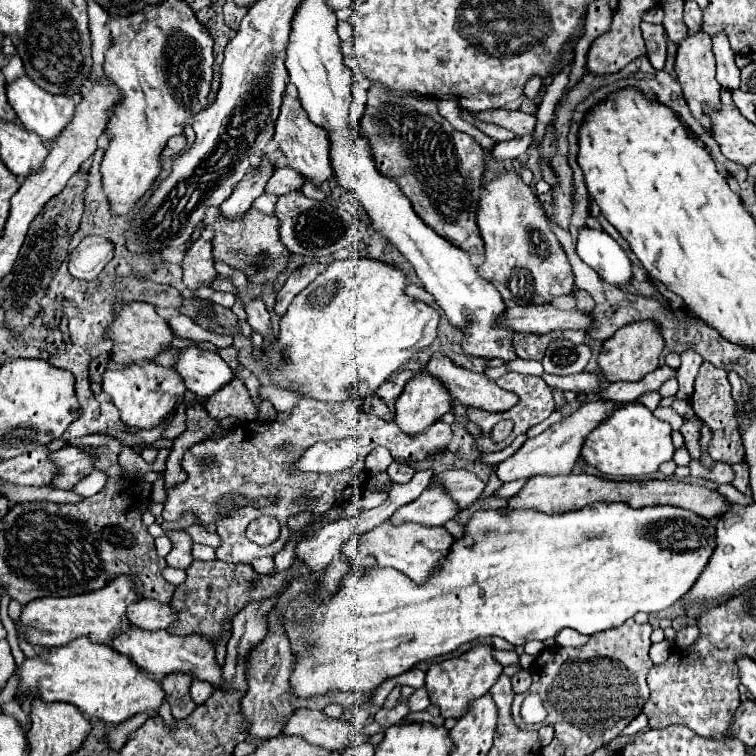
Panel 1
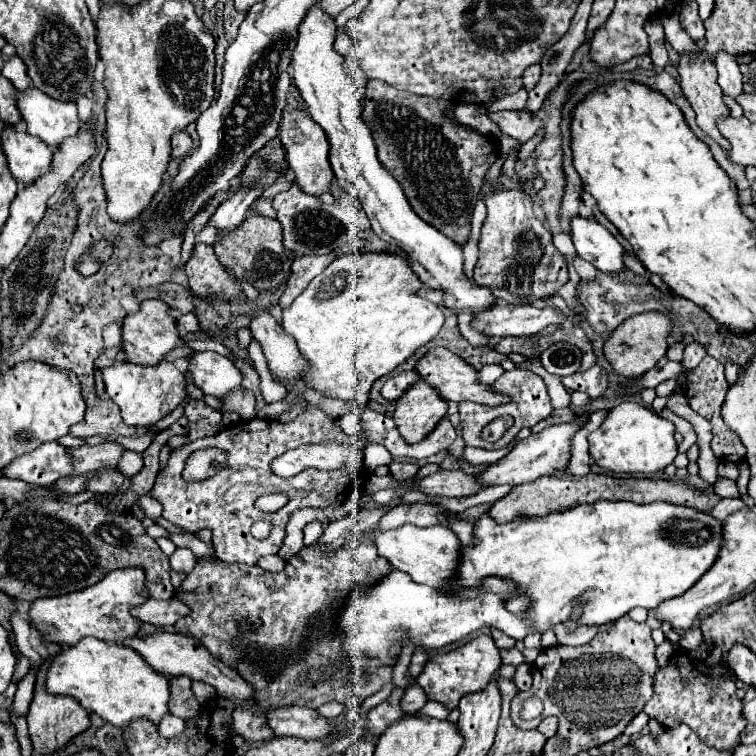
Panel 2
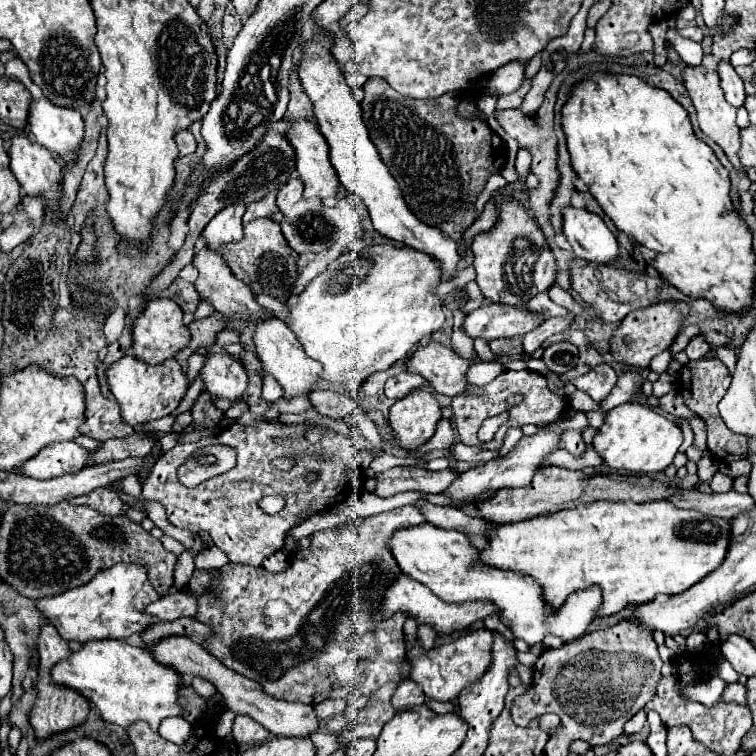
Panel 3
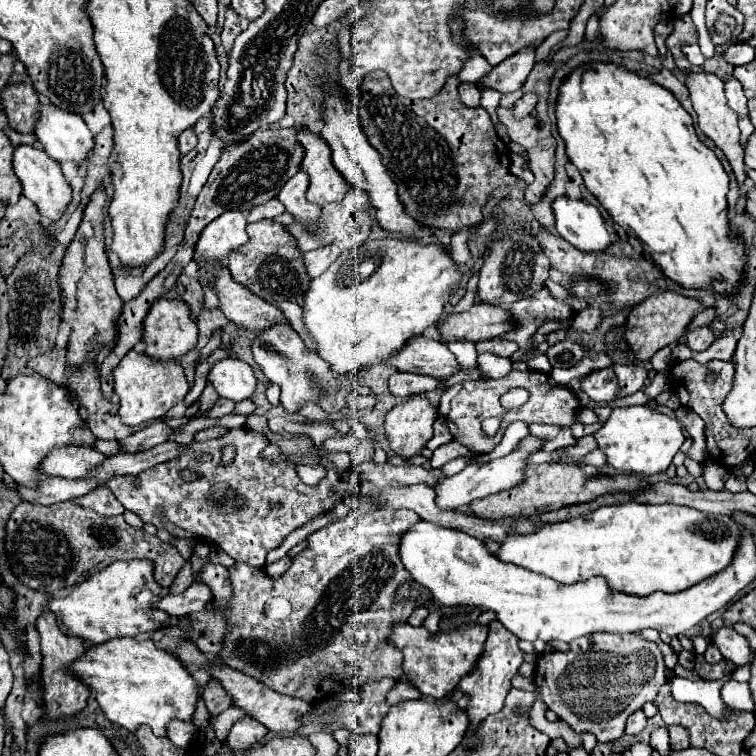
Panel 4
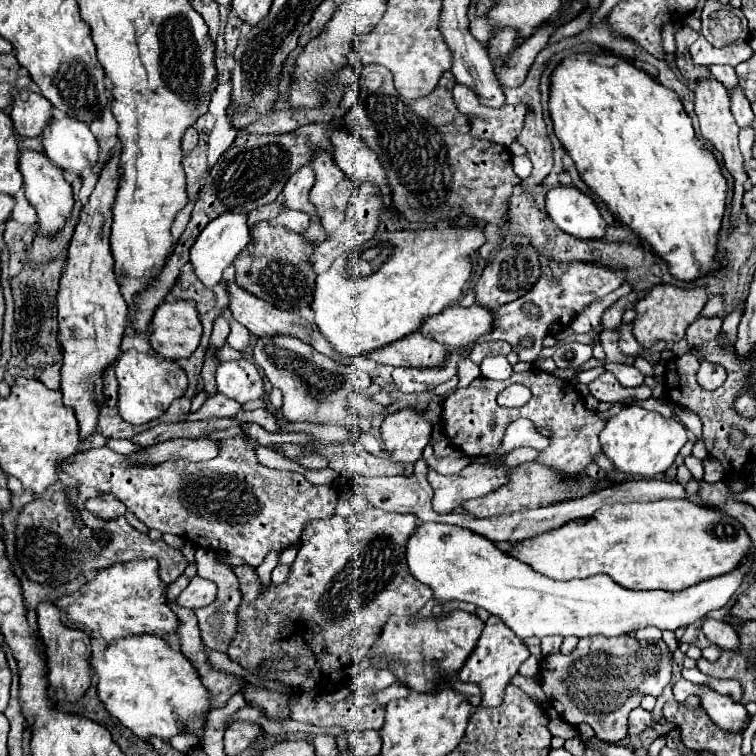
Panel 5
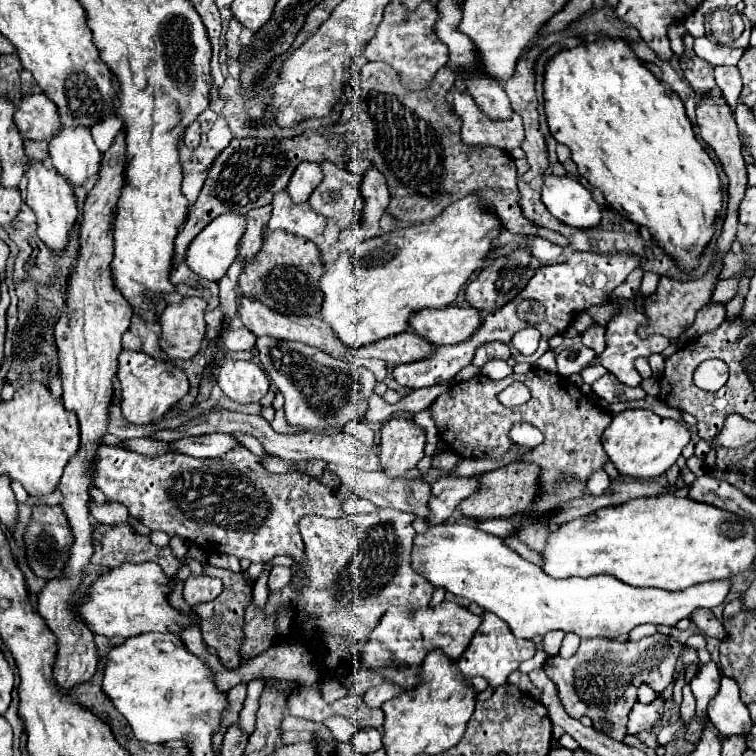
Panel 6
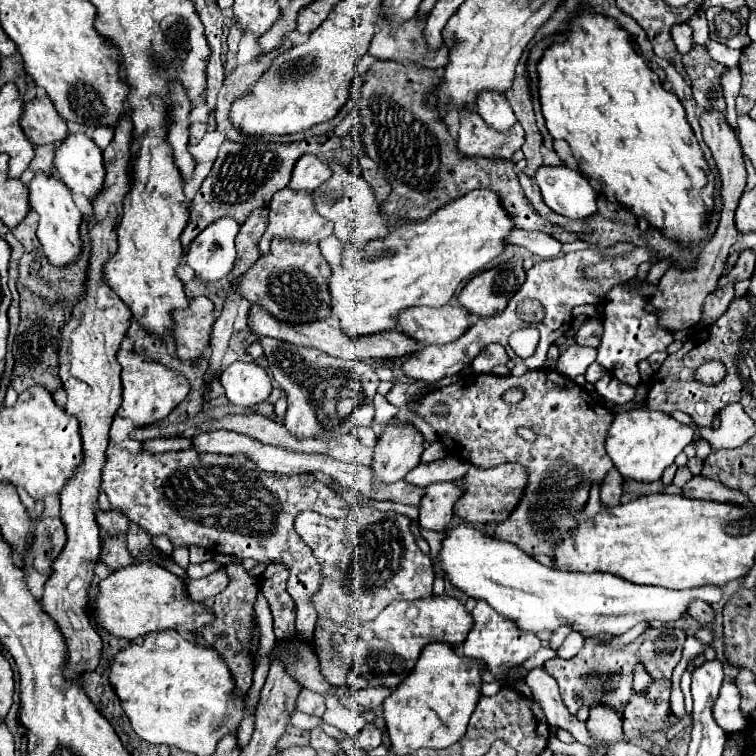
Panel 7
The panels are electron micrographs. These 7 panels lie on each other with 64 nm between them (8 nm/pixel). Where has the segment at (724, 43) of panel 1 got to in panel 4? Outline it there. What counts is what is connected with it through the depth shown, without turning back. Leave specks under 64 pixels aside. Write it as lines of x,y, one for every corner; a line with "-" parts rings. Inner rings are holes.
732,76
732,78
726,78
724,80
724,88
726,88
726,98
728,98
728,106
742,118
742,116
748,116
748,98
744,96
744,90
742,90
742,84

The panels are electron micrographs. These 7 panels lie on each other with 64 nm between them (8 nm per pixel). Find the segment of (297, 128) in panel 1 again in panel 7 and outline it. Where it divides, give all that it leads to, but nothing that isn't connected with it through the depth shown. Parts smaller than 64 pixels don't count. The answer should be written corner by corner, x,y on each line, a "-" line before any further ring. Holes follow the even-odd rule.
332,166
332,178
328,182
324,182
318,190
316,190
316,210
334,222
334,236
344,244
344,246
366,246
366,242
382,238
388,234
388,222
386,218
380,214
378,204
376,204
376,194
372,192
372,186
352,174
350,170
342,168
342,166

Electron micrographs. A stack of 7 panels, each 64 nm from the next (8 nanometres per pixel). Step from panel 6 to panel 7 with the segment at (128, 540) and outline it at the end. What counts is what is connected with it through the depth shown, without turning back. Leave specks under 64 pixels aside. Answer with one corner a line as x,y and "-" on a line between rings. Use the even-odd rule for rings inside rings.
112,536
102,544
102,560
110,570
120,570
134,562
134,558
126,548
124,536

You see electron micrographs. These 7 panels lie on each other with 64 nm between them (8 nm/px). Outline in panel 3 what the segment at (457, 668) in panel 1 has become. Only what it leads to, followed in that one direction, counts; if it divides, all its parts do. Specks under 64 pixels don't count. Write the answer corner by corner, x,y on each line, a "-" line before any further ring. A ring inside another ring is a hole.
478,628
462,634
450,644
434,646
428,652
422,648
420,640
416,638
414,644
404,640
406,644
406,658
410,664
410,680
414,680
422,692
440,702
448,702
460,694
460,690
472,682
476,682
490,664
490,646
492,646
492,632
488,628

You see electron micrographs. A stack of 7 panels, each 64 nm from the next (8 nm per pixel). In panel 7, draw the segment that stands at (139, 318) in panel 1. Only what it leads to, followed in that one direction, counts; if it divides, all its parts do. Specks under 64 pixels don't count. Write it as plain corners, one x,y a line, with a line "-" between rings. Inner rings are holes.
206,296
192,298
186,310
174,312
174,342
178,358
194,360
202,356
202,352
210,346
214,320
214,304

